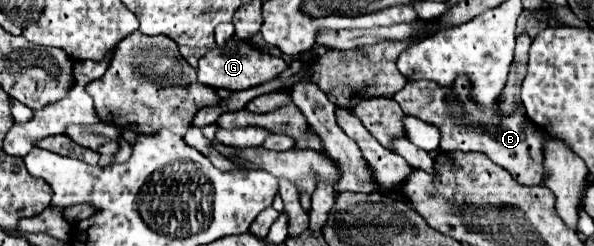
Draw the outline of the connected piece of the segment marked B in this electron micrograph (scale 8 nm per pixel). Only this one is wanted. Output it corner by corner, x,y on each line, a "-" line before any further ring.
459,76
453,86
441,86
433,80
407,82
405,88
393,96
405,114
433,124
441,132
441,150
445,152
483,152
495,164
507,168
519,184
535,186
543,180
543,144
545,136
539,126
527,120
525,110
515,110
509,116
501,116
499,98
487,110
481,110
471,96
471,82
467,76

